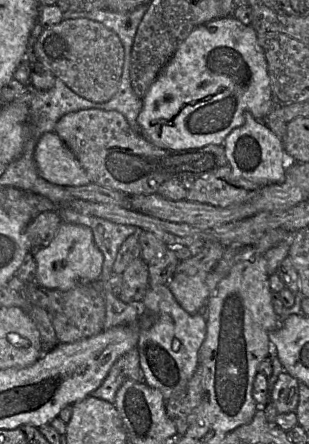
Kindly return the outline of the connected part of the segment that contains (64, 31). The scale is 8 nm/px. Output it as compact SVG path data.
M86 18L63 19L59 24L45 28L35 45L35 54L55 77L83 98L104 103L118 91L124 64L124 48L118 35L97 21Z

